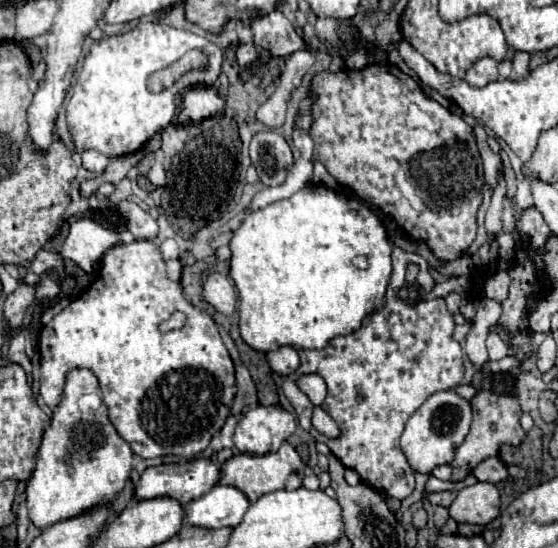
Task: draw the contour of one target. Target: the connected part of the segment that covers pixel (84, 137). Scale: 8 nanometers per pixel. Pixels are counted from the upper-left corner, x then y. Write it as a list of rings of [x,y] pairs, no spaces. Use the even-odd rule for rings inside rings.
[[[137,24],[125,34],[107,36],[93,42],[67,104],[67,124],[77,150],[83,152],[97,148],[109,158],[137,152],[153,134],[161,132],[163,126],[173,122],[177,116],[177,104],[191,86],[213,86],[217,82],[221,64],[223,52],[219,46],[203,36],[165,24]],[[193,48],[201,48],[209,54],[209,66],[199,72],[189,72],[169,90],[161,92],[161,96],[153,96],[147,90],[147,76],[155,70],[171,66]]]

